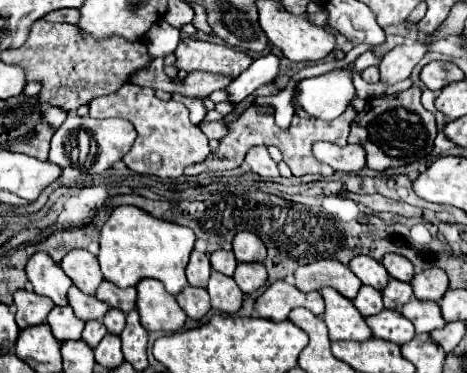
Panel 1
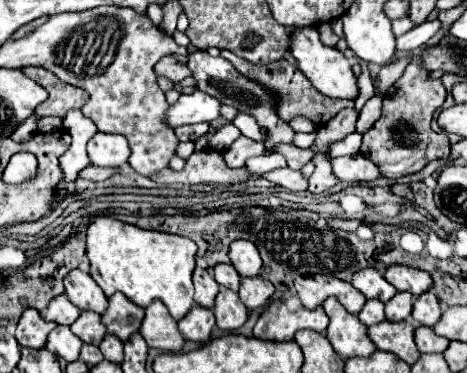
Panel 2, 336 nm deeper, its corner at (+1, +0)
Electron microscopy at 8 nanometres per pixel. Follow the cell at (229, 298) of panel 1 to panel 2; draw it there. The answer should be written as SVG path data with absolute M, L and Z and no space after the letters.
M220 288L218 296L216 296L216 304L214 304L214 316L216 316L216 326L232 332L238 330L246 318L248 318L248 308L240 302L238 294L228 290L228 288Z

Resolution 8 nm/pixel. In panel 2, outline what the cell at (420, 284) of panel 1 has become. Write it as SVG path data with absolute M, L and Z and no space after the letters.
M424 292L422 296L418 296L414 300L414 308L412 308L412 316L418 324L426 324L426 326L434 326L438 322L438 318L442 316L440 306L438 306L438 298L432 292Z

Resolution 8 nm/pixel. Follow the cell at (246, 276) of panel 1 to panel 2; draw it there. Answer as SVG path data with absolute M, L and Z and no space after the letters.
M262 276L242 278L238 294L240 294L240 300L244 302L244 306L248 310L254 310L254 308L264 306L272 298L274 284L270 284L270 280L264 280Z

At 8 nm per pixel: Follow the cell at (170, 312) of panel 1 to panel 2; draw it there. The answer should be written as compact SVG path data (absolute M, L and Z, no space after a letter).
M158 300L146 306L146 316L142 320L140 334L150 348L158 348L164 352L180 352L184 346L184 336L178 332L176 320Z

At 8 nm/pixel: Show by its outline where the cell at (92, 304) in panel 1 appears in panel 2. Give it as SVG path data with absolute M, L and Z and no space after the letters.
M82 312L70 328L80 340L84 340L88 344L100 344L102 336L106 334L106 328L100 320L100 314L96 314L96 312Z

